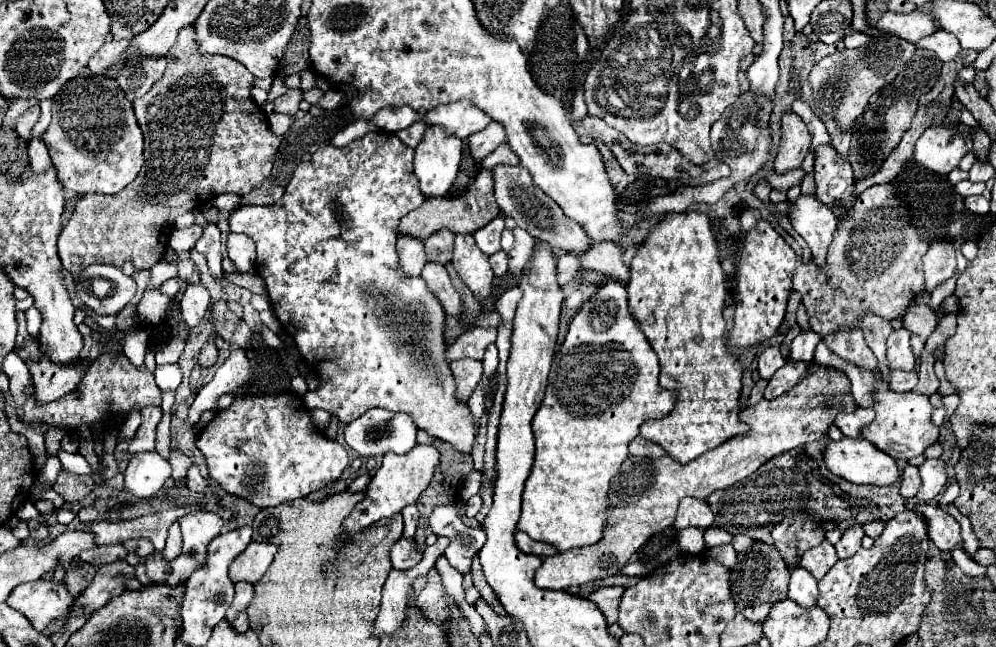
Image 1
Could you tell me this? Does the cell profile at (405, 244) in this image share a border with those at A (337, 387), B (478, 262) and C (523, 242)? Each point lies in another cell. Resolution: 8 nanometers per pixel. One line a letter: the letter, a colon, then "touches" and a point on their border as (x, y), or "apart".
A: touches (398, 261)
B: apart
C: apart

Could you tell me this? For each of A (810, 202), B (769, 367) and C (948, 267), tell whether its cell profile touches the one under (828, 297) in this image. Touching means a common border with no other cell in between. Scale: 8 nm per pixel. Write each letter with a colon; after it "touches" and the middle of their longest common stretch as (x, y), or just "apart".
A: touches (827, 248)
B: apart
C: touches (923, 265)

